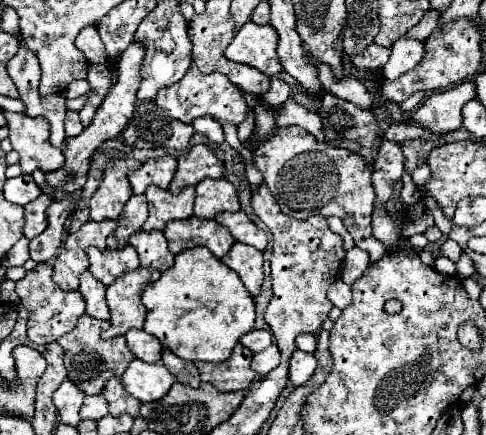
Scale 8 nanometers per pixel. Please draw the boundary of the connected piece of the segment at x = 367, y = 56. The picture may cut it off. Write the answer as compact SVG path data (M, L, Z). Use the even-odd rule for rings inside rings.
M370 44L370 48L366 48L366 52L360 52L358 56L354 56L352 62L360 70L382 70L388 56L390 56L390 48Z

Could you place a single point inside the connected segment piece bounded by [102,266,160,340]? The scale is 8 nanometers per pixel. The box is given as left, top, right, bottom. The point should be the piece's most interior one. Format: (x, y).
(123, 295)

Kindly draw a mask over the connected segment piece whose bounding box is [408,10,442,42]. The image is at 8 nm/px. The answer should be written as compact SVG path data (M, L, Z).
M428 10L428 12L426 12L426 16L418 22L418 26L414 26L414 28L412 28L412 32L408 32L408 34L410 34L412 38L416 38L416 40L424 42L424 40L432 34L432 30L438 26L438 16L442 16L442 12Z

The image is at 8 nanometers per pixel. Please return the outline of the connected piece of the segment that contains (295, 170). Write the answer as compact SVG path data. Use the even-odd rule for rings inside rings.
M288 126L278 128L268 142L254 150L254 164L262 172L264 182L284 214L290 214L298 220L304 220L312 214L322 214L326 218L338 216L346 224L354 244L370 254L370 264L376 264L388 254L388 248L382 248L382 244L378 244L370 232L376 194L370 180L372 164L366 164L360 154L344 148L332 148L324 142L318 142L306 130Z

